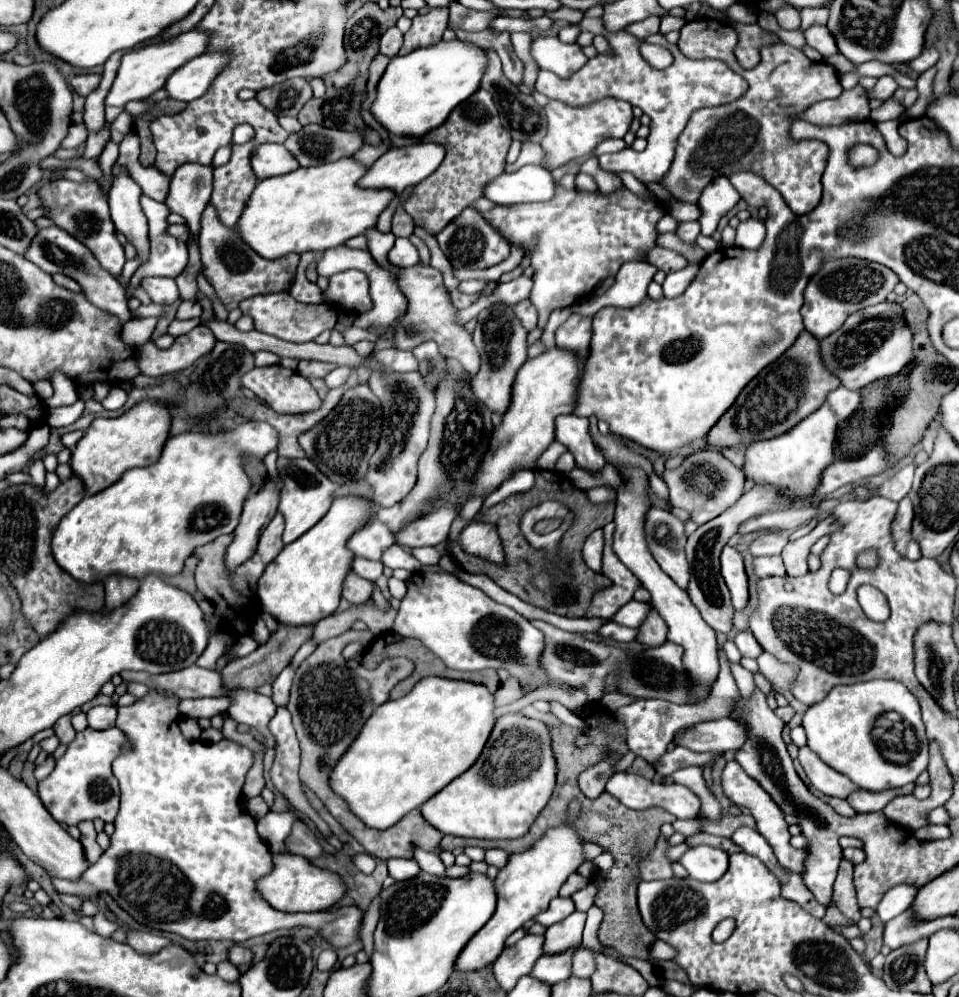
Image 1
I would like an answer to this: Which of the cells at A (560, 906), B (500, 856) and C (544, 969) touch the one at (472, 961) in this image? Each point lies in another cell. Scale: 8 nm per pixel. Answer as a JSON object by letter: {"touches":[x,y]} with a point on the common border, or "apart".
{"A":{"touches":[546,908]},"B":{"touches":[507,862]},"C":"apart"}

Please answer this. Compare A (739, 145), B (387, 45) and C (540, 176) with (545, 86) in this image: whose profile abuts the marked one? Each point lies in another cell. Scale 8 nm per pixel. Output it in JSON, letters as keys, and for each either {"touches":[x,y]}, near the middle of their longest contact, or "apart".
{"A":{"touches":[705,107]},"B":"apart","C":"apart"}

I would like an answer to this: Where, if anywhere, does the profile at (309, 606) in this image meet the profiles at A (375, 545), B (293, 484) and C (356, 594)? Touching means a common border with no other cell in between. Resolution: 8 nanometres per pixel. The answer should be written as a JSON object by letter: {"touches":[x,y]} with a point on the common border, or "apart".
{"A":{"touches":[354,532]},"B":{"touches":[313,525]},"C":{"touches":[342,585]}}

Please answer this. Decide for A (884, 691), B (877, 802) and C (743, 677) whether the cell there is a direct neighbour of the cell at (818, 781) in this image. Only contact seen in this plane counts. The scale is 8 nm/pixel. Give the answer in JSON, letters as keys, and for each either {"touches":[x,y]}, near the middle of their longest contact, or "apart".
{"A":{"touches":[831,767]},"B":{"touches":[851,792]},"C":"apart"}

